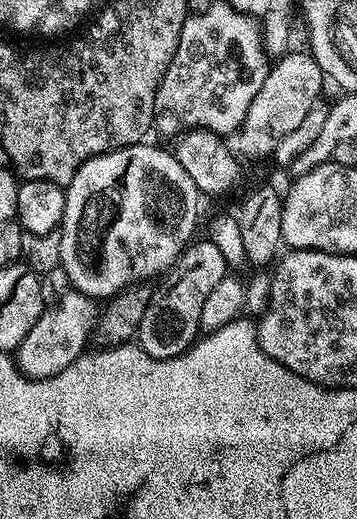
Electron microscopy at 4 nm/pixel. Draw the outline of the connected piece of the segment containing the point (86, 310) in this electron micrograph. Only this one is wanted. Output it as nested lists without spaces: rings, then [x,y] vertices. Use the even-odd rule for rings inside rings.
[[[68,289],[59,302],[48,306],[42,317],[25,337],[17,352],[17,366],[28,379],[53,379],[61,368],[68,367],[74,359],[88,350],[91,332],[95,330],[97,303],[81,292]]]

